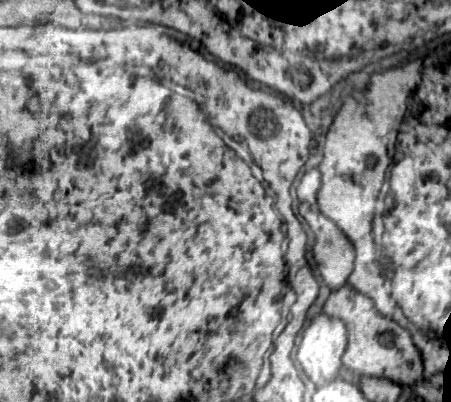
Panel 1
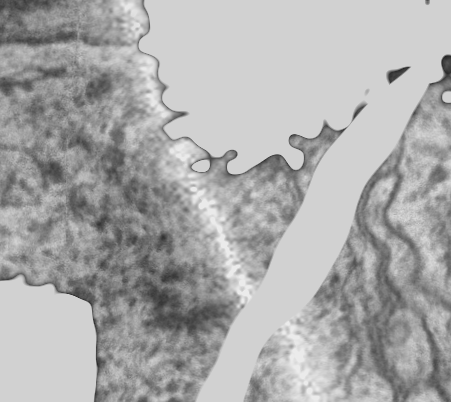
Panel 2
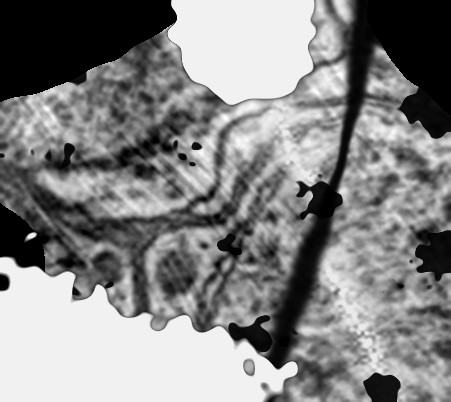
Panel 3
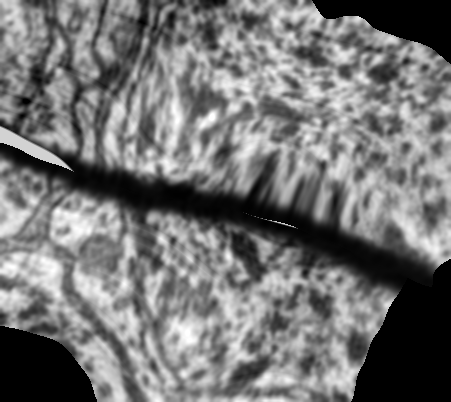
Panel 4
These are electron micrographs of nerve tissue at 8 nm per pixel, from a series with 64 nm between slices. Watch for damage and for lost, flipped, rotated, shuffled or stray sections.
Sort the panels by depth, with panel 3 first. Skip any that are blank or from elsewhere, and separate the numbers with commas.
3, 1, 2, 4

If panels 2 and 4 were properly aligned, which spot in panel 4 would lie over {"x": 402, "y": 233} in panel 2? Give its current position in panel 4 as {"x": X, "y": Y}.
{"x": 73, "y": 120}

